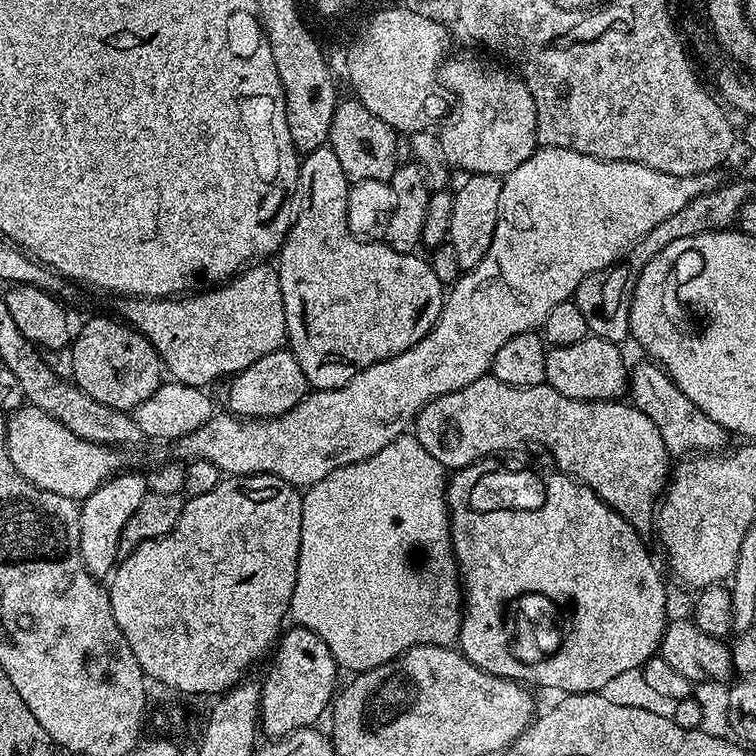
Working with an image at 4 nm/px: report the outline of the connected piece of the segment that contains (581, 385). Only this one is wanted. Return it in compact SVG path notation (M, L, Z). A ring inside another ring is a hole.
M589 334L582 342L574 342L561 348L549 347L546 351L546 382L558 394L566 394L571 400L615 400L625 395L630 384L630 368L624 365L621 345L612 344L597 336Z

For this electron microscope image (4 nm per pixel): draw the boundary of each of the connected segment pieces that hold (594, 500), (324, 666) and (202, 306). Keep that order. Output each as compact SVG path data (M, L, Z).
M461 468L451 473L450 479L446 484L446 495L448 498L448 529L452 531L452 552L456 556L456 567L462 570L462 619L460 622L460 639L458 641L458 651L474 666L486 670L495 676L505 676L508 680L517 681L525 686L537 684L540 688L553 688L556 694L571 694L573 692L598 692L601 693L603 686L610 678L615 678L618 674L625 673L626 670L642 668L646 661L652 659L660 651L660 643L664 637L664 632L668 629L670 613L668 613L668 592L664 589L664 580L660 577L660 572L656 569L656 564L652 561L652 556L648 553L648 548L644 545L645 537L637 532L622 514L618 514L594 490L590 490L586 485L581 484L579 480L574 480L570 476L555 474L543 484L532 472L488 472L485 476L480 476L472 484L472 468Z
M299 626L290 628L275 645L270 656L272 665L262 679L258 724L268 738L288 738L299 728L313 727L317 723L315 720L329 711L338 691L338 665L334 654L330 654L330 646L326 646L314 630Z
M256 262L239 271L230 280L219 286L184 294L179 298L149 298L147 296L121 296L115 302L117 317L123 318L136 328L156 348L161 365L178 384L189 384L195 388L207 389L208 384L223 376L235 377L237 372L246 370L258 358L281 351L288 339L286 330L286 310L282 306L282 286L280 274L268 262Z

